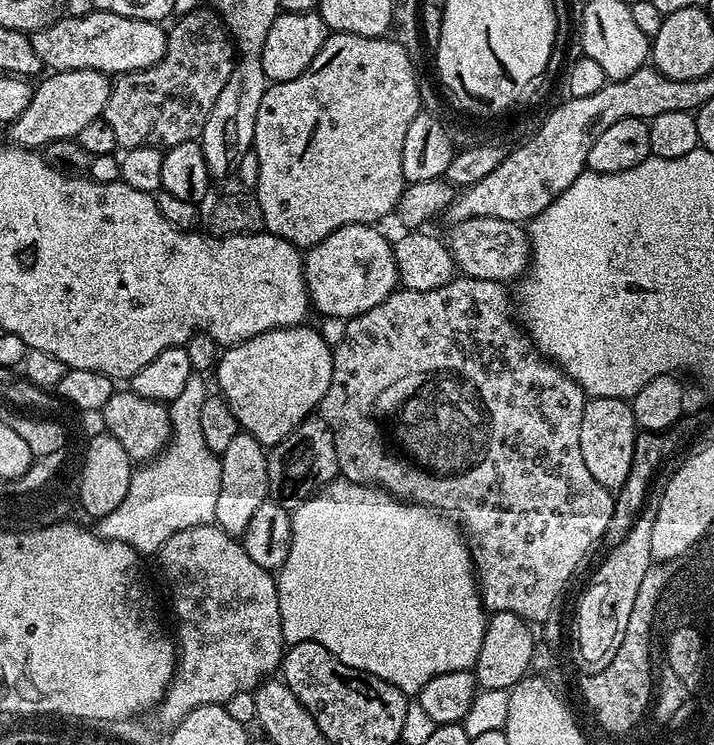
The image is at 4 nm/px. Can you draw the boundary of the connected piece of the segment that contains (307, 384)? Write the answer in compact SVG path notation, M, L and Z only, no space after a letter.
M309 326L275 328L258 334L241 344L225 347L219 353L214 369L219 395L230 406L234 418L243 431L251 434L259 444L271 446L282 442L286 434L294 431L303 420L319 409L332 377L333 345L327 344Z

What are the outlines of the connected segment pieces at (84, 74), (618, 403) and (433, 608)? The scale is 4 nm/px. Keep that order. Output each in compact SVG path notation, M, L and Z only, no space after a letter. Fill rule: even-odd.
M66 70L52 72L33 87L30 106L22 110L19 118L10 125L11 143L33 150L44 150L55 140L71 141L89 122L101 119L110 98L112 80L109 73L98 70Z
M591 397L585 401L582 424L579 426L582 458L590 474L609 490L620 488L629 474L637 431L632 405L628 400Z
M337 478L325 488L321 488L316 495L295 505L292 512L290 554L284 565L275 573L275 578L285 645L318 642L326 646L326 650L330 650L334 658L346 662L346 666L382 678L405 694L418 694L422 686L426 686L430 678L438 678L438 674L467 672L476 667L478 650L482 650L482 638L488 625L486 609L480 600L476 565L472 563L472 550L461 525L455 520L449 520L443 512L438 512L435 508L398 500L389 496L384 489L371 484L352 484L346 479Z

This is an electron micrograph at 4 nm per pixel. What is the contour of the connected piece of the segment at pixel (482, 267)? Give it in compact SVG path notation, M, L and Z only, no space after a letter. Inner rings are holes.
M470 218L457 220L451 225L446 243L457 269L463 275L479 280L515 281L528 270L532 254L532 241L520 224L506 222L502 218Z

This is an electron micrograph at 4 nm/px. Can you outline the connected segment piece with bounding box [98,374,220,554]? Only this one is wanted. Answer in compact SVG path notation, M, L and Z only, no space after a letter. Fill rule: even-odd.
M192 375L178 398L168 405L172 434L168 437L167 447L133 471L130 490L126 490L126 498L118 502L118 510L99 517L98 532L104 539L122 542L141 554L156 554L170 537L178 534L178 530L215 521L220 457L206 446L206 438L202 438L198 410L202 410L202 402L206 402L210 395L204 380L203 375Z

